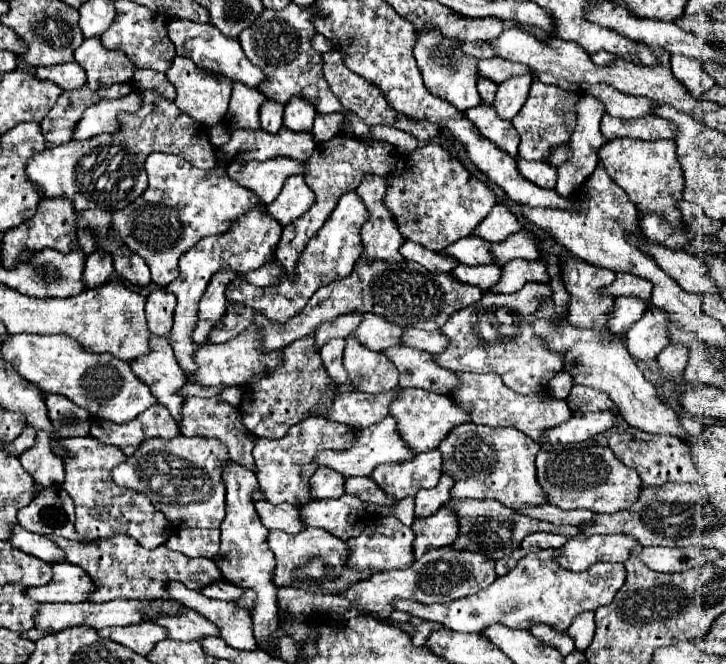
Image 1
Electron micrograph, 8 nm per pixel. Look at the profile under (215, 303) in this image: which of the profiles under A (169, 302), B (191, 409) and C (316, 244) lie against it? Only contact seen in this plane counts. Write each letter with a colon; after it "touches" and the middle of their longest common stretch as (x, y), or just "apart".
A: apart
B: apart
C: touches (227, 286)

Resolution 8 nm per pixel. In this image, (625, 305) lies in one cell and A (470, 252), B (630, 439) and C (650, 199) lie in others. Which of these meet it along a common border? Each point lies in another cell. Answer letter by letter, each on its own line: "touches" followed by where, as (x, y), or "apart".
A: apart
B: apart
C: apart

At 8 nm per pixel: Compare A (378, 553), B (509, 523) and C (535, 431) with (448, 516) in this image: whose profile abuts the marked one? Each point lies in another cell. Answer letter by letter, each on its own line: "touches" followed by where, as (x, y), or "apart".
A: touches (413, 542)
B: touches (457, 519)
C: apart

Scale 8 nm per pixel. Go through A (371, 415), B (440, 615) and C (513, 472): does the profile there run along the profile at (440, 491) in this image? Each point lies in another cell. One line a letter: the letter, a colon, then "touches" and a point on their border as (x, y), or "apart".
A: apart
B: apart
C: touches (453, 484)

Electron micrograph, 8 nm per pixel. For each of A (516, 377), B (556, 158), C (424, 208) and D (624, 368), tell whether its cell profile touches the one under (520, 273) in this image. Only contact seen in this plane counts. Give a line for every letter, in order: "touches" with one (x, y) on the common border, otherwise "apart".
A: touches (518, 289)
B: apart
C: apart
D: touches (547, 268)

